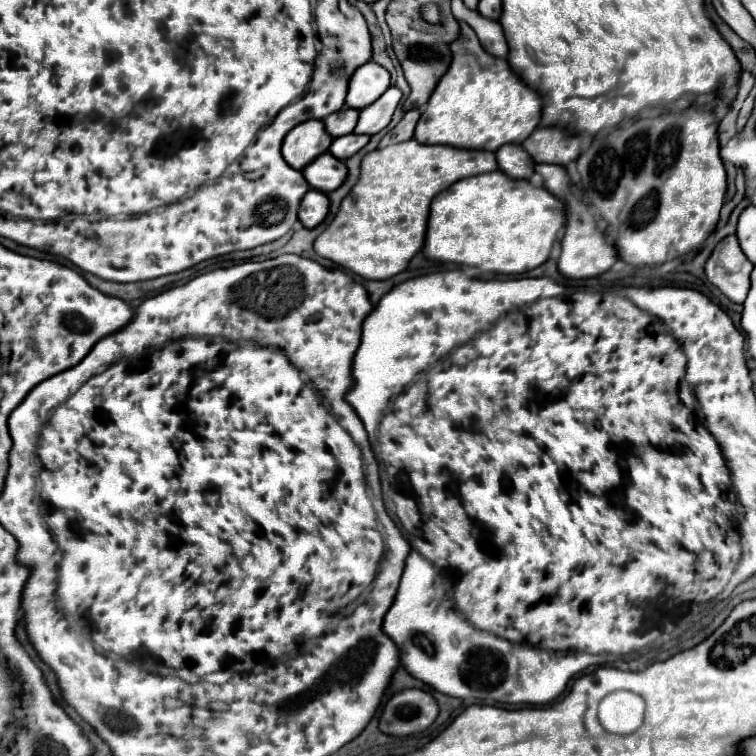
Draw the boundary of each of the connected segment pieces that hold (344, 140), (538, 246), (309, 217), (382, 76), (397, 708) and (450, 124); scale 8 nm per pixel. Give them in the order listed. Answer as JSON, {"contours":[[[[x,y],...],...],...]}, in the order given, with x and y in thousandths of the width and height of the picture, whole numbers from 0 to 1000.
{"contours":[[[[458,177],[458,180],[450,180],[439,188],[437,193],[437,204],[450,209],[450,212],[458,212],[463,206],[468,206],[476,196],[481,196],[487,190],[489,180],[481,180],[481,177]]],[[[664,225],[606,238],[582,254],[569,270],[561,339],[579,347],[601,347],[651,362],[693,362],[717,352],[730,333],[738,307],[749,299],[749,270],[722,249],[709,249],[698,238],[677,238]]],[[[407,251],[397,270],[397,283],[394,283],[397,294],[405,302],[415,302],[434,286],[434,275],[437,275],[437,265],[429,254]]],[[[489,79],[466,98],[460,111],[458,138],[463,143],[479,146],[481,140],[489,140],[492,135],[497,135],[497,130],[503,130],[508,119],[513,119],[513,114],[516,114],[513,93]]],[[[529,913],[508,931],[500,963],[516,974],[561,968],[579,947],[577,926],[561,913]]],[[[611,32],[608,50],[595,58],[598,82],[587,103],[579,108],[577,119],[571,122],[563,146],[558,148],[548,183],[556,190],[593,190],[603,196],[619,196],[619,198],[648,198],[656,201],[667,190],[690,190],[704,172],[714,164],[717,156],[717,127],[693,111],[685,98],[677,95],[669,77],[656,77],[638,66],[630,45],[622,34]]]]}

